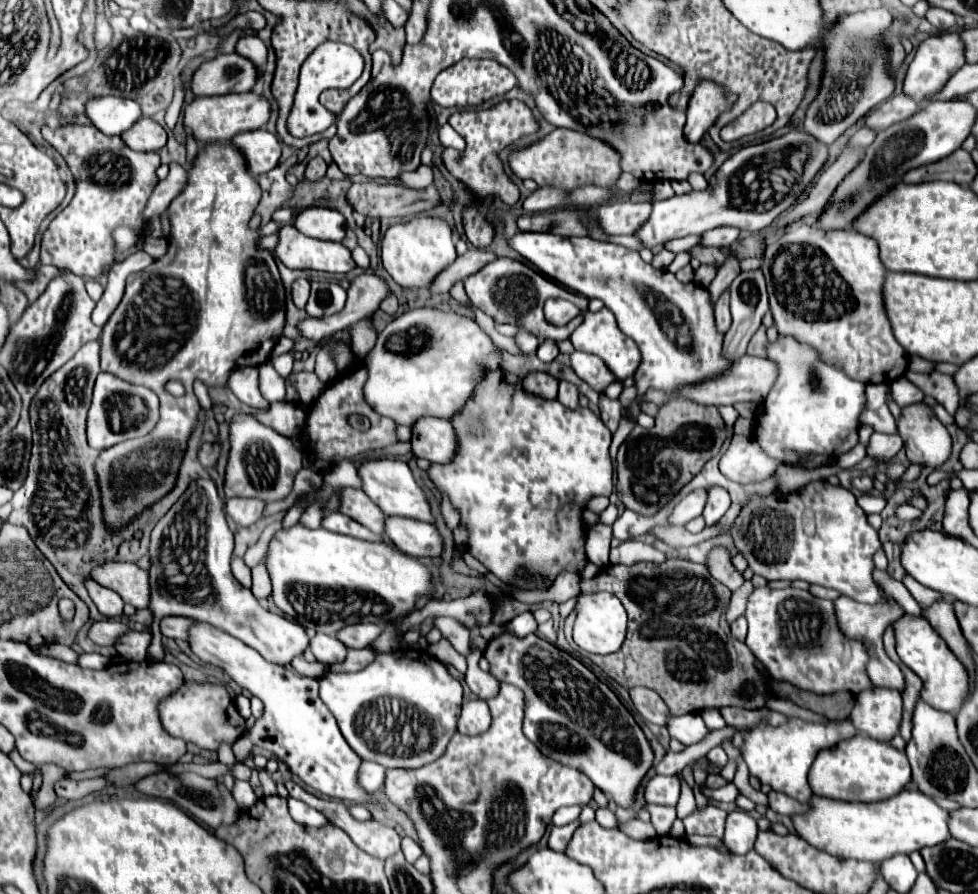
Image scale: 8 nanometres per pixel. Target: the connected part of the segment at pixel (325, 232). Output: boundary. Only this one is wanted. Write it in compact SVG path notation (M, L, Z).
M304 208L296 216L294 226L302 234L318 240L342 242L346 238L346 218L332 208Z

